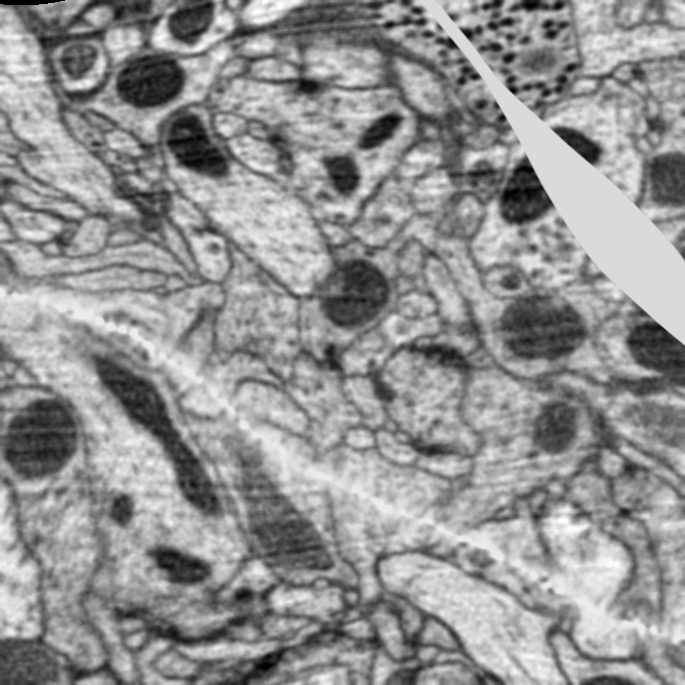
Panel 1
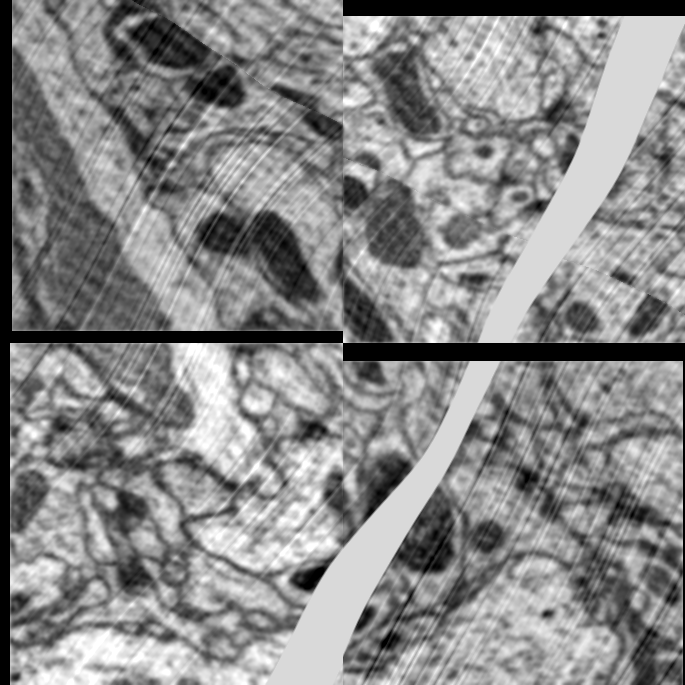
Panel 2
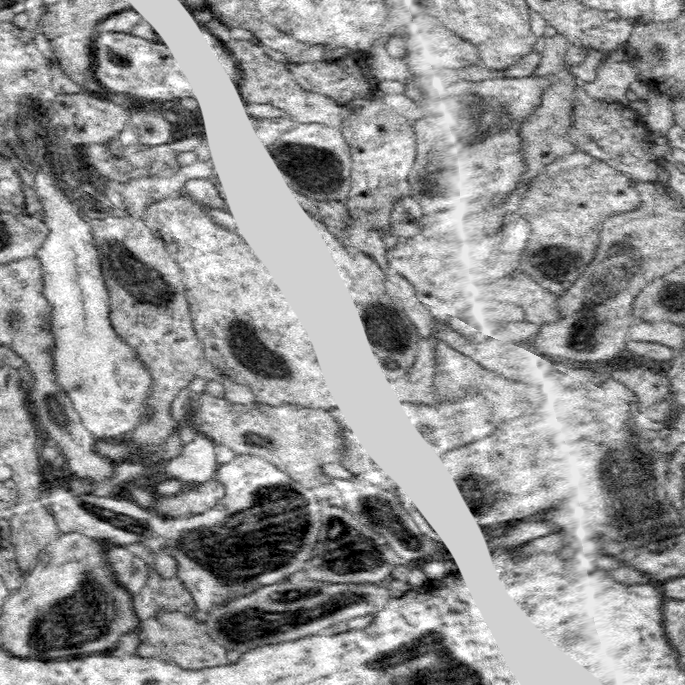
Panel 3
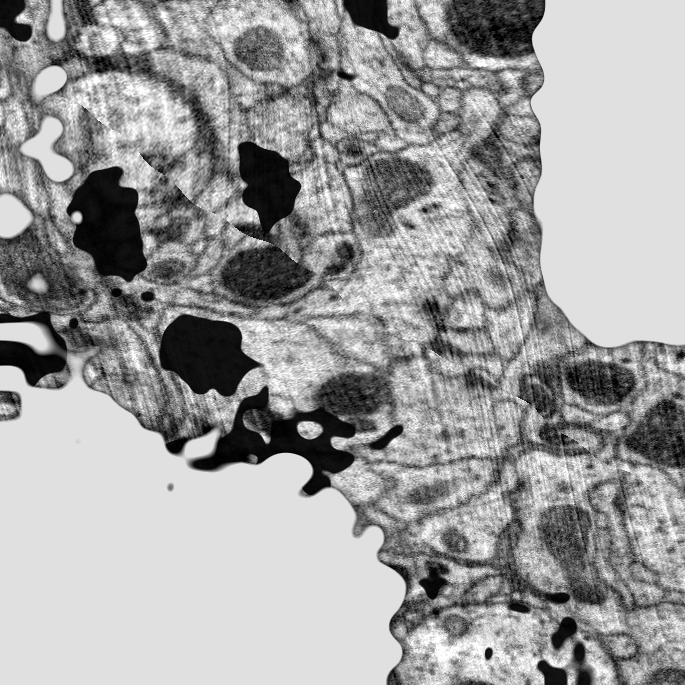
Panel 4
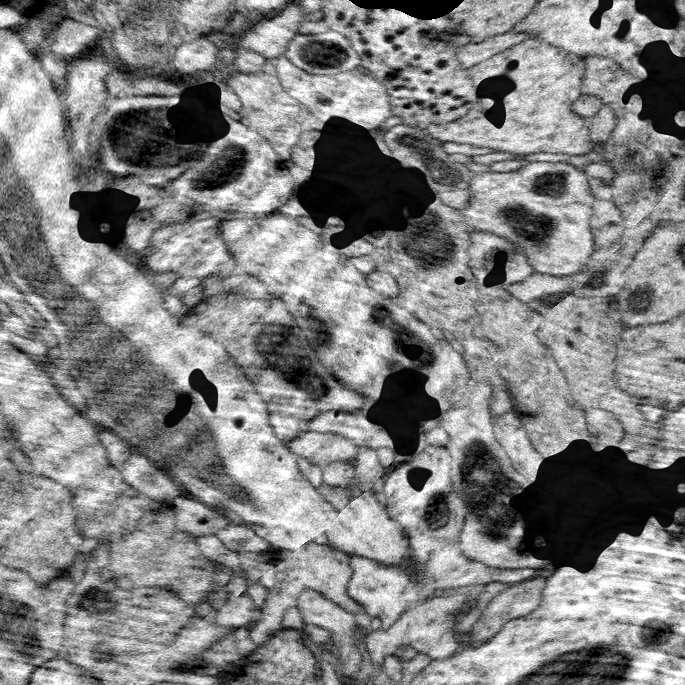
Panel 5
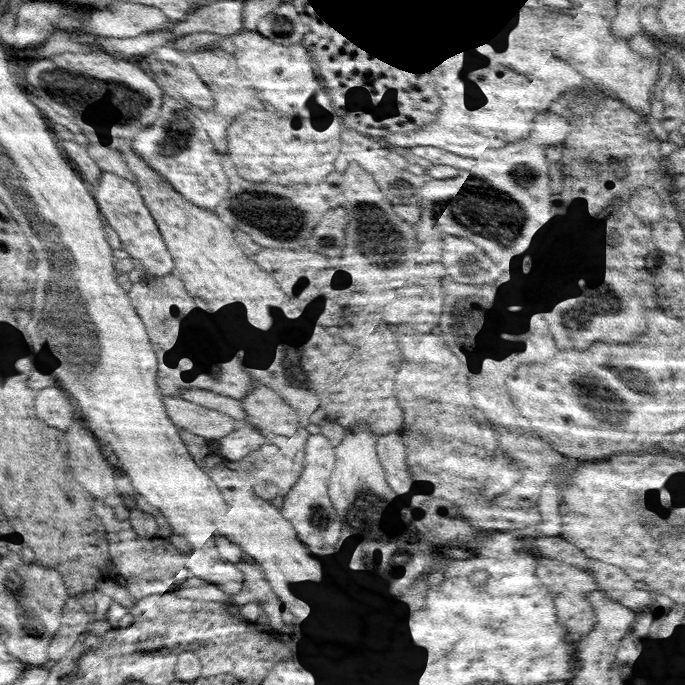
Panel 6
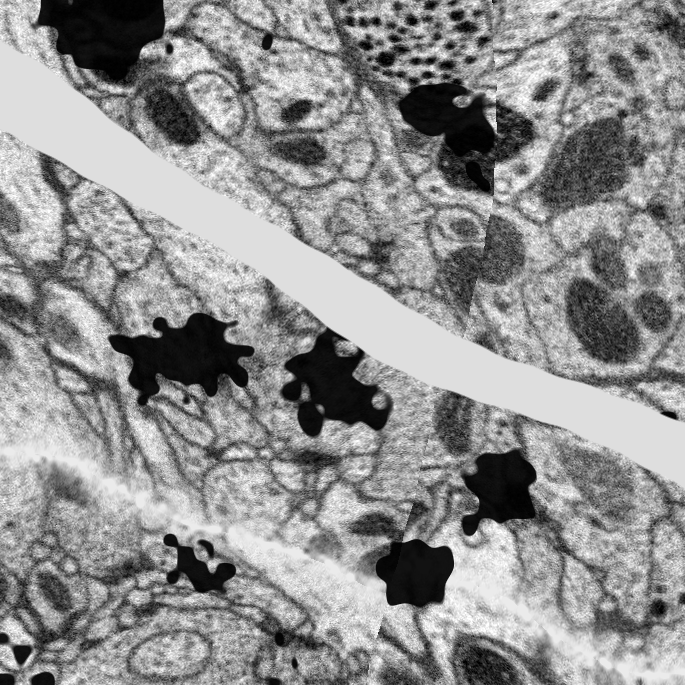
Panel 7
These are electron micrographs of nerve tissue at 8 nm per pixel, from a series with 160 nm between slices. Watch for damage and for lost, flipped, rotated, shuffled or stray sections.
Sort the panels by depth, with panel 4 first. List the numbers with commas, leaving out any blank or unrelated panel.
4, 3, 2, 5, 6, 7, 1

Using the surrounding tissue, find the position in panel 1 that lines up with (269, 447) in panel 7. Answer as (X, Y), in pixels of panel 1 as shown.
(361, 427)

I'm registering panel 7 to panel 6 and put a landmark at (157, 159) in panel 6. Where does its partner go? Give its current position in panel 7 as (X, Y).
(167, 100)

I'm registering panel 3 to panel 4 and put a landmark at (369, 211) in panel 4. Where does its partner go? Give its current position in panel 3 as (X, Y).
(420, 164)

